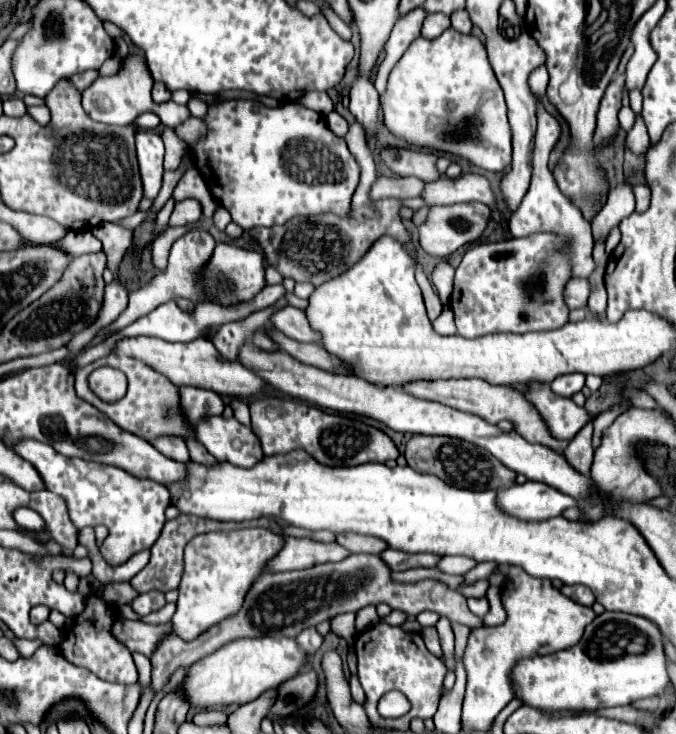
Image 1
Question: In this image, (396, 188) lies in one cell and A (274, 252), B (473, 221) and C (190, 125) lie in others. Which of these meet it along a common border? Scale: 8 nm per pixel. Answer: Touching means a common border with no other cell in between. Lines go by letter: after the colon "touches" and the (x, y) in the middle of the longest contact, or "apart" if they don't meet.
A: touches (380, 199)
B: apart
C: apart

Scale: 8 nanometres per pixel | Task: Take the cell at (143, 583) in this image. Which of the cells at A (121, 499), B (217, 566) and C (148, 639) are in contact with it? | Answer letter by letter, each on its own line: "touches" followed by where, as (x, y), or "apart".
A: touches (159, 535)
B: touches (189, 541)
C: apart

